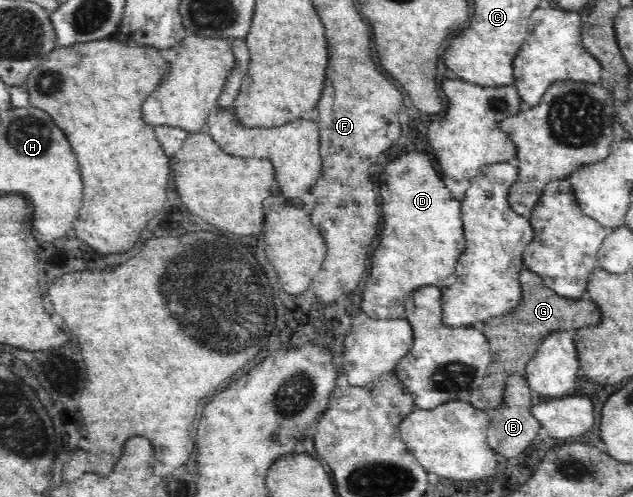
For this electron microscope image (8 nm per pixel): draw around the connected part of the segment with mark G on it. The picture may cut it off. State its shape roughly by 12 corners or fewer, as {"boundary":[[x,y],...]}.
{"boundary":[[520,272],[522,302],[483,323],[493,360],[470,404],[500,407],[507,378],[550,333],[600,322],[594,302],[560,297]]}

